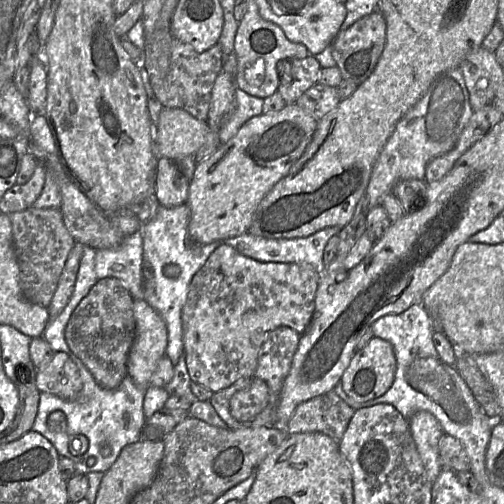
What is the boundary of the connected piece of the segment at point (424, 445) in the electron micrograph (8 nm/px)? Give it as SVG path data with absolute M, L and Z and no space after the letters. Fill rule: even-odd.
M425 410L411 415L408 423L427 478L434 483L442 470L439 459L439 442L444 432L435 416Z

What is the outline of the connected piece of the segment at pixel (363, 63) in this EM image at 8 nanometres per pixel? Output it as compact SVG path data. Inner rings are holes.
M379 9L358 19L346 30L339 31L330 46L342 78L353 81L357 85L364 82L373 72L383 51L385 41L386 22L385 17Z

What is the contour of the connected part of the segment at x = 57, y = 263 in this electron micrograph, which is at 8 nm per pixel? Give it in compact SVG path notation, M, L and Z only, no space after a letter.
M28 208L8 214L12 238L19 265L19 286L23 297L31 303L47 308L68 255L76 242L64 225L59 208Z

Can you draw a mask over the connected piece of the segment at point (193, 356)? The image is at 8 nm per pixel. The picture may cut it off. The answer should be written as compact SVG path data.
M222 243L208 257L205 264L193 276L182 308L183 346L186 356L186 365L190 378L213 392L229 387L239 379L252 379L257 367L260 348L267 335L279 326L288 326L299 334L308 328L315 308L315 295L320 282L320 275L311 266L298 263L261 262L240 254L234 247Z

